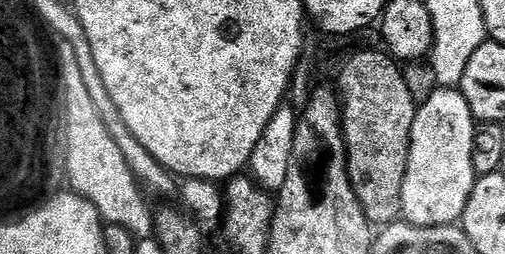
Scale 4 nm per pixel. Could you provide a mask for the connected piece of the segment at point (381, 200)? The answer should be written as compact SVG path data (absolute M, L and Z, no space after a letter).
M366 50L370 52L358 52L349 61L343 63L340 73L342 80L342 88L340 87L340 103L342 105L342 133L346 139L346 165L350 171L350 181L356 190L356 196L360 198L360 206L364 210L364 214L370 219L371 225L385 226L395 223L402 216L402 195L404 194L404 174L408 170L408 154L410 153L410 139L412 138L412 122L416 111L416 99L414 100L414 92L410 89L410 84L406 81L406 76L401 72L399 61L385 51L374 52L378 50Z

